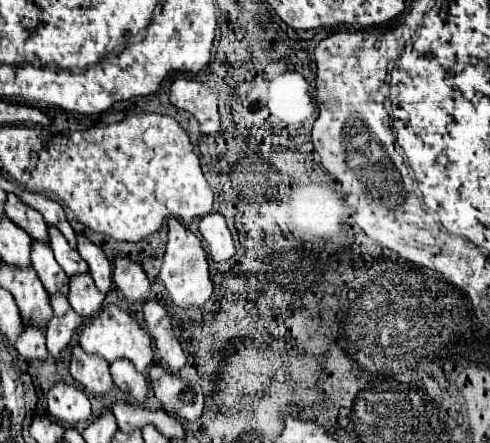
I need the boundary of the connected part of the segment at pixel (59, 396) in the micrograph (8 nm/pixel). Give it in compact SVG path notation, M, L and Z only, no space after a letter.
M55 383L47 393L49 415L61 421L65 427L83 427L83 423L91 421L91 403L75 385Z

